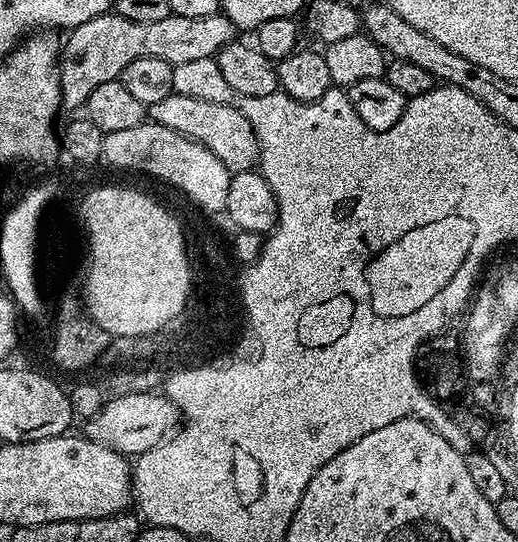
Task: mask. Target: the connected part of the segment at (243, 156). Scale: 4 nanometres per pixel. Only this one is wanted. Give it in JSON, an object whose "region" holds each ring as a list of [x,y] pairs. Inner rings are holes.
{"region":[[[172,92],[169,98],[150,105],[149,116],[154,123],[169,126],[169,130],[177,130],[189,139],[201,142],[201,146],[213,150],[213,154],[217,154],[217,158],[221,158],[221,162],[233,174],[252,171],[258,165],[257,134],[249,118],[245,118],[245,114],[241,114],[241,110],[231,104],[213,102],[206,96],[182,96]]]}

